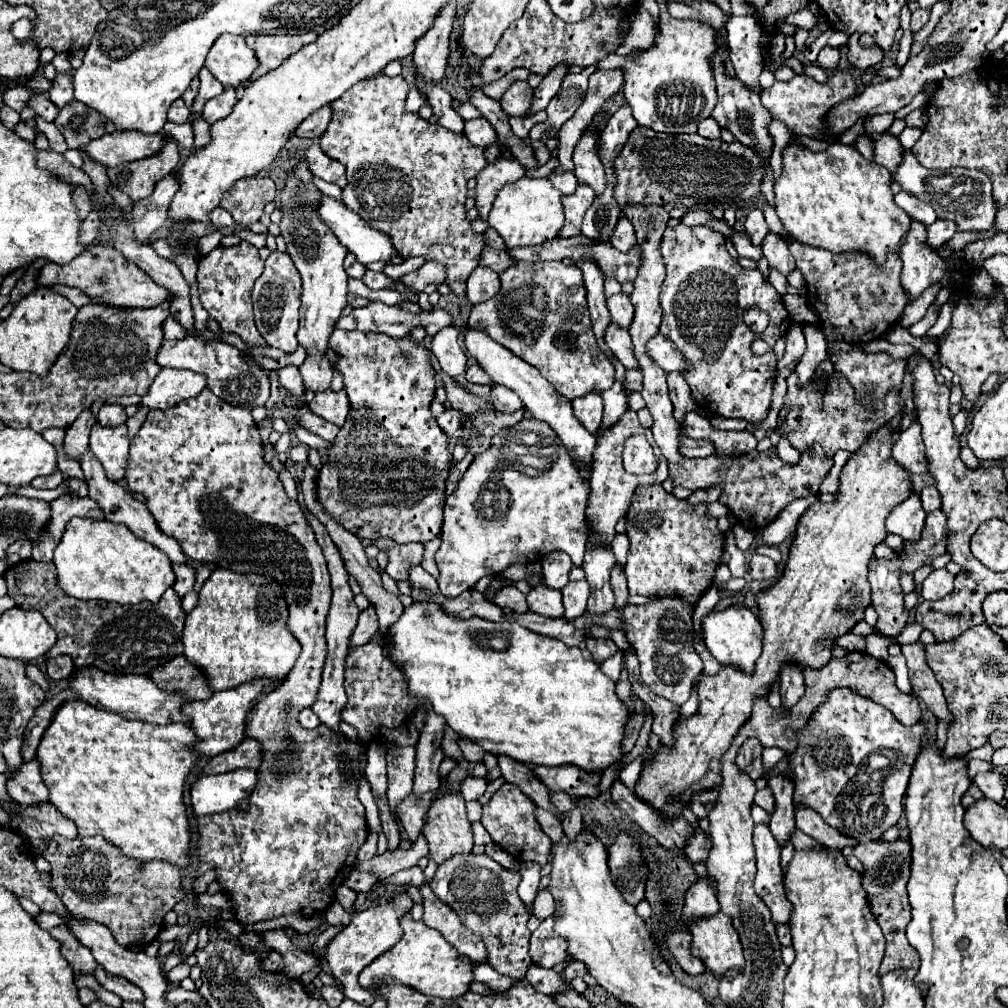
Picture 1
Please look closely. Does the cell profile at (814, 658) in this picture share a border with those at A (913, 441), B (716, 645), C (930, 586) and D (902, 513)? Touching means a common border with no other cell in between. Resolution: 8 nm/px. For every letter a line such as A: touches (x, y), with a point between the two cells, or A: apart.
A: touches (897, 460)
B: touches (760, 651)
C: apart
D: touches (891, 512)

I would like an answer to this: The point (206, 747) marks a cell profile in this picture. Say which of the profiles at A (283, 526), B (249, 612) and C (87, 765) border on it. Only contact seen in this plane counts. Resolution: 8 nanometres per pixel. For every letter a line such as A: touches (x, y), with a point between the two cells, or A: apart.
A: touches (253, 708)
B: touches (244, 683)
C: touches (196, 740)

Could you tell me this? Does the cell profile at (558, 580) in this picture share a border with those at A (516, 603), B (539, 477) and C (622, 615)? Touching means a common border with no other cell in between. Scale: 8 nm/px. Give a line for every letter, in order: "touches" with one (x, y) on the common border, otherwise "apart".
A: apart
B: touches (561, 551)
C: apart

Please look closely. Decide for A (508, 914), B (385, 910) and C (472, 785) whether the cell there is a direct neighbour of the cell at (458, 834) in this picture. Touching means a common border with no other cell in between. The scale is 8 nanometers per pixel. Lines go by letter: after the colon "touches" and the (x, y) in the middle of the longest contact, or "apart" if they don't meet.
A: touches (454, 855)
B: apart
C: touches (461, 795)

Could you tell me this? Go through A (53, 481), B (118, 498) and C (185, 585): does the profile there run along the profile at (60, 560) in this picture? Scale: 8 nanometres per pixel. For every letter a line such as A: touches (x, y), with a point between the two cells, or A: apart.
A: apart
B: touches (141, 538)
C: touches (173, 573)

